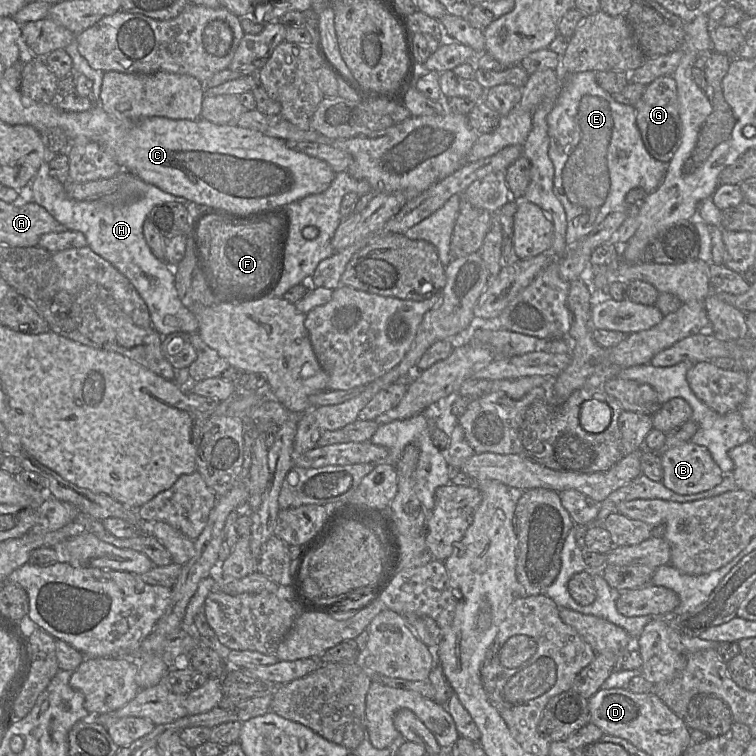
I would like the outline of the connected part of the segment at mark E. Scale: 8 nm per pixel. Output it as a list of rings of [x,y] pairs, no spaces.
[[[585,71],[565,75],[562,83],[561,92],[557,101],[548,115],[548,134],[550,138],[549,157],[554,165],[554,192],[564,207],[567,220],[566,243],[571,246],[584,237],[586,237],[593,229],[595,229],[609,214],[620,208],[627,207],[626,195],[633,188],[643,188],[646,193],[656,190],[662,183],[668,164],[655,159],[647,151],[640,130],[636,122],[636,109],[634,106],[622,104],[616,101],[612,95],[605,91],[596,80],[596,71]]]

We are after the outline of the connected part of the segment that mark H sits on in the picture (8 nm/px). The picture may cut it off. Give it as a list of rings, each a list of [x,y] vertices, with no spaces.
[[[45,162],[40,167],[30,185],[21,193],[22,198],[29,198],[31,201],[44,207],[59,223],[64,225],[67,230],[79,231],[85,235],[88,247],[103,259],[110,262],[135,287],[147,305],[152,327],[162,337],[166,337],[167,335],[176,332],[198,332],[198,321],[196,317],[183,305],[178,296],[178,292],[175,287],[174,267],[172,269],[168,263],[158,259],[152,253],[146,243],[143,233],[144,222],[148,219],[148,215],[154,207],[168,202],[178,202],[187,206],[190,201],[183,197],[167,193],[154,185],[142,181],[136,176],[132,176],[131,179],[127,179],[125,185],[123,185],[117,192],[120,193],[120,195],[129,195],[131,200],[123,204],[111,204],[109,202],[104,202],[102,199],[92,201],[74,200],[67,195],[64,185],[50,175],[48,163]]]

